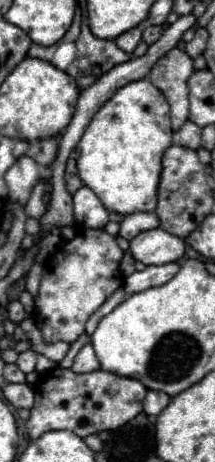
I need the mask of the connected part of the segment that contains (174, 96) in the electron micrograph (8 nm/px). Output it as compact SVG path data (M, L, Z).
M178 47L160 57L160 61L150 71L150 81L164 93L170 105L174 131L178 131L180 125L188 119L188 77L192 73L192 57Z

